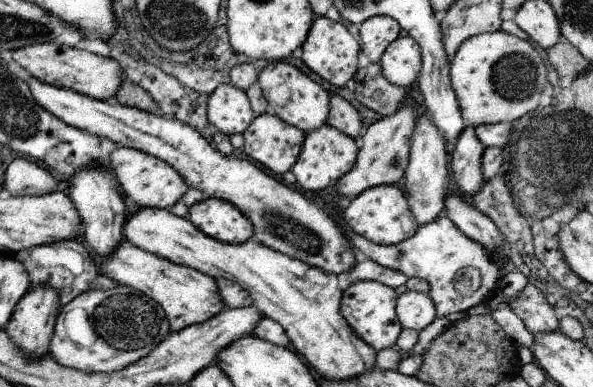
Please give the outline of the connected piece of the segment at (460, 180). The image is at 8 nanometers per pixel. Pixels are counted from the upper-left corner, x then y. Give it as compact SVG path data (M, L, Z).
M467 125L465 131L457 138L455 146L450 148L453 152L451 171L455 189L461 196L473 197L481 189L483 182L481 157L486 147L477 139L475 128Z

